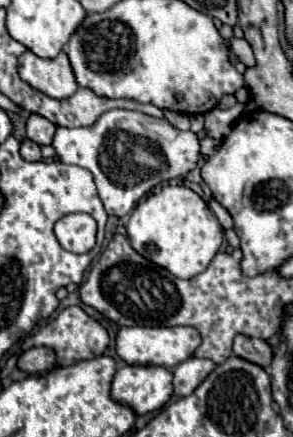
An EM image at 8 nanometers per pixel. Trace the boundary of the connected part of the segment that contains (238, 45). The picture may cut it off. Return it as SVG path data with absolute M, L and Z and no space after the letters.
M232 37L230 49L236 53L236 57L238 57L246 67L254 67L254 55L252 55L252 49L250 49L250 45L248 45L246 39L236 39L236 37Z

